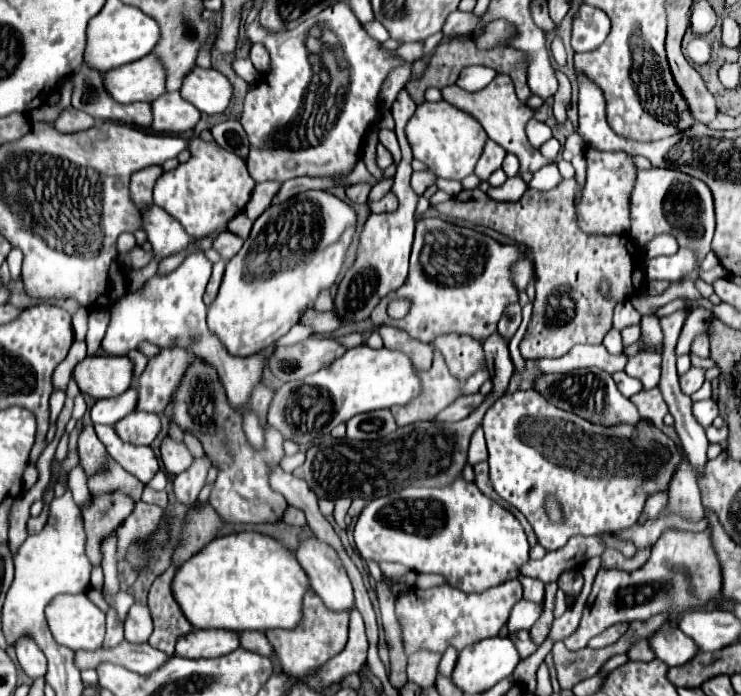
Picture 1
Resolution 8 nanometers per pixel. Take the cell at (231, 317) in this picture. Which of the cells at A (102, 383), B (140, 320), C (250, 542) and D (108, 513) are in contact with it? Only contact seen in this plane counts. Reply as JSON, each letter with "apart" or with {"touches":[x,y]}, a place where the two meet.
{"A":"apart","B":{"touches":[222,341]},"C":"apart","D":"apart"}

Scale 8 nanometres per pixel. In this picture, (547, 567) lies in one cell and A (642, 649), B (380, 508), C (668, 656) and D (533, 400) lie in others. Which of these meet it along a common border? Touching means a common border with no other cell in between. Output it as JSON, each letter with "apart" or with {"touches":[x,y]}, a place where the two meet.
{"A":"apart","B":{"touches":[522,564]},"C":"apart","D":{"touches":[573,536]}}

